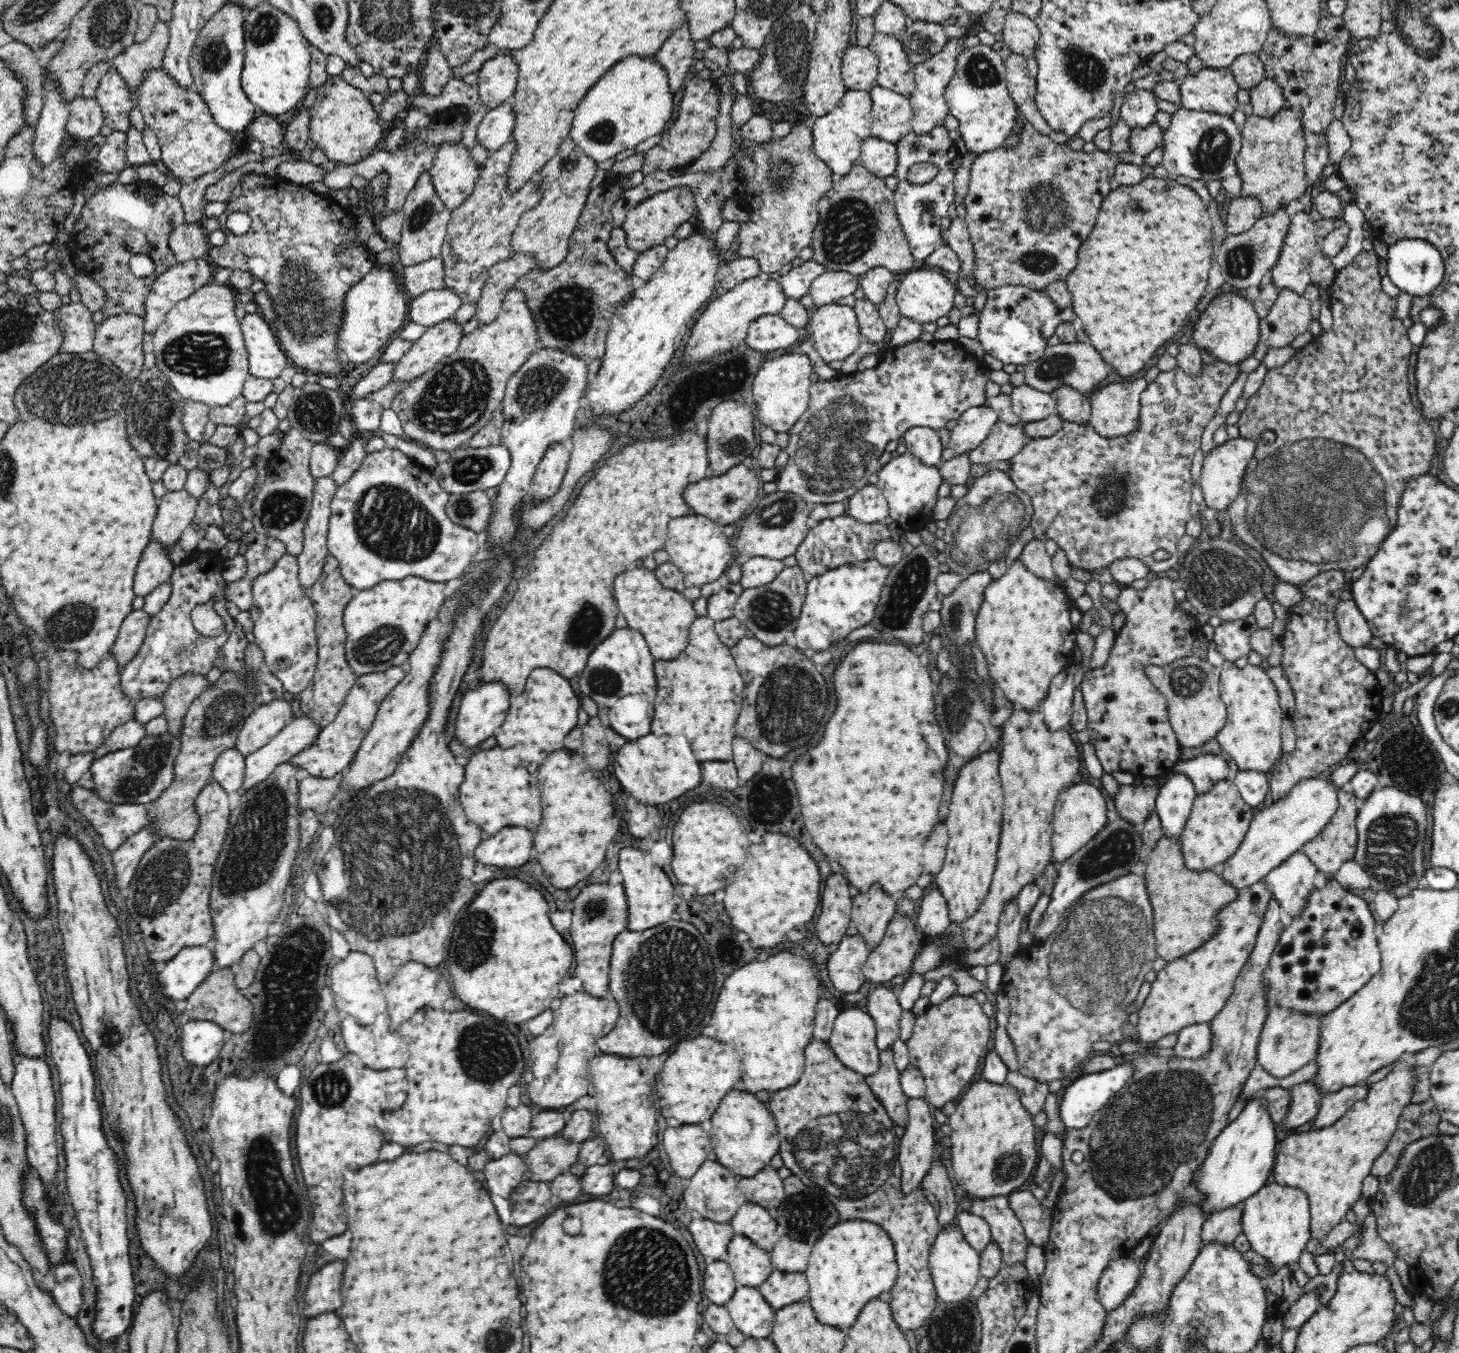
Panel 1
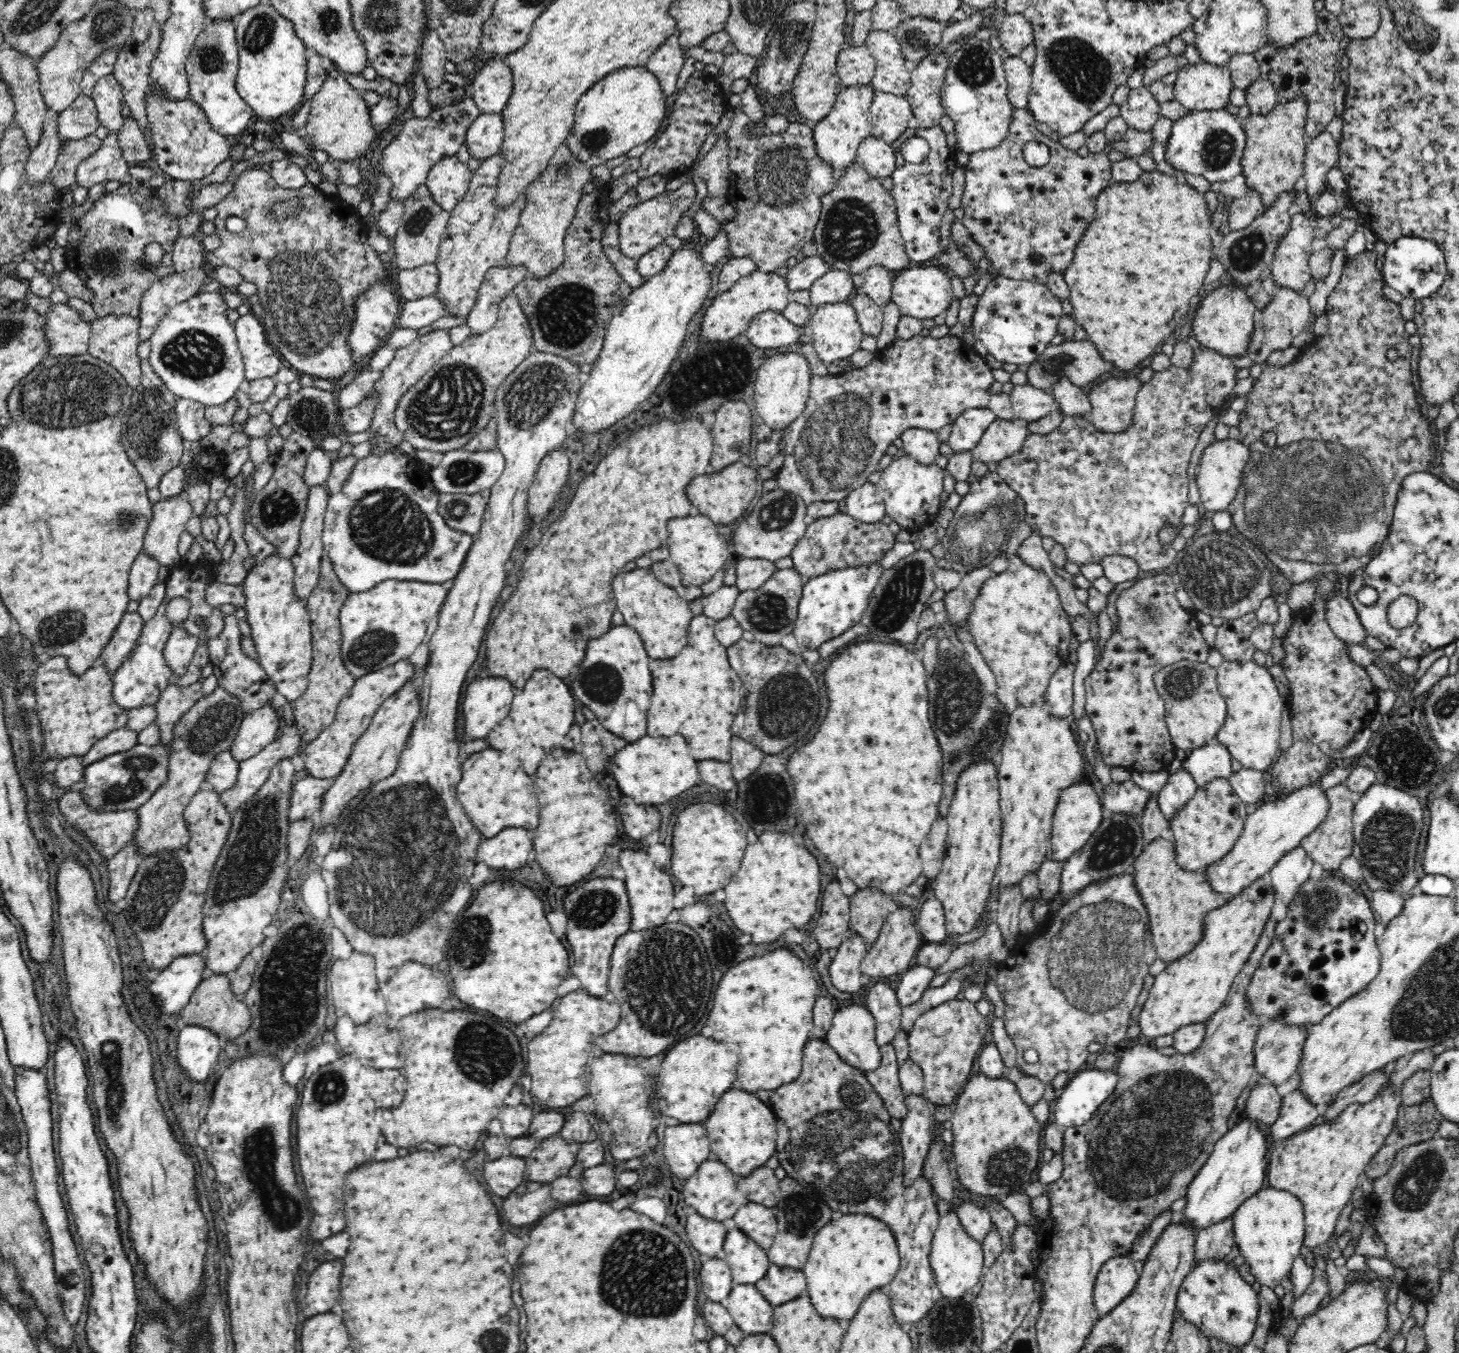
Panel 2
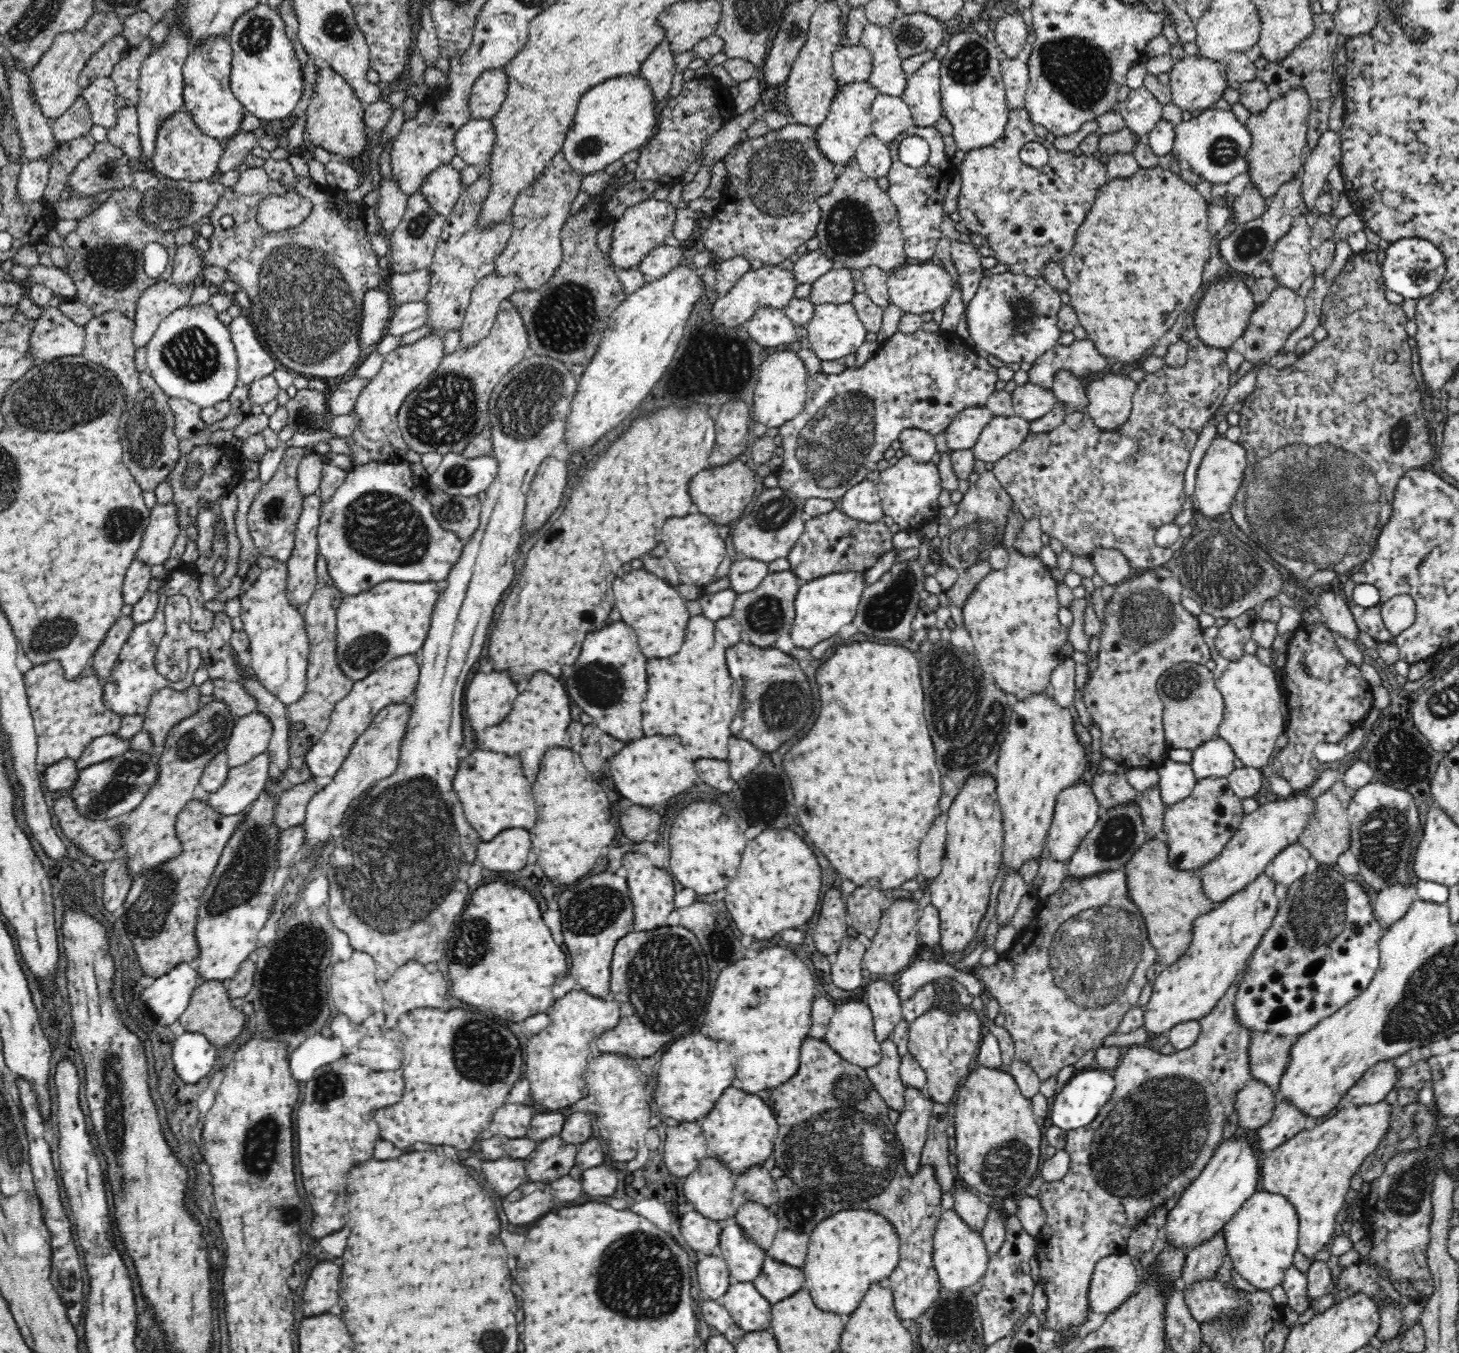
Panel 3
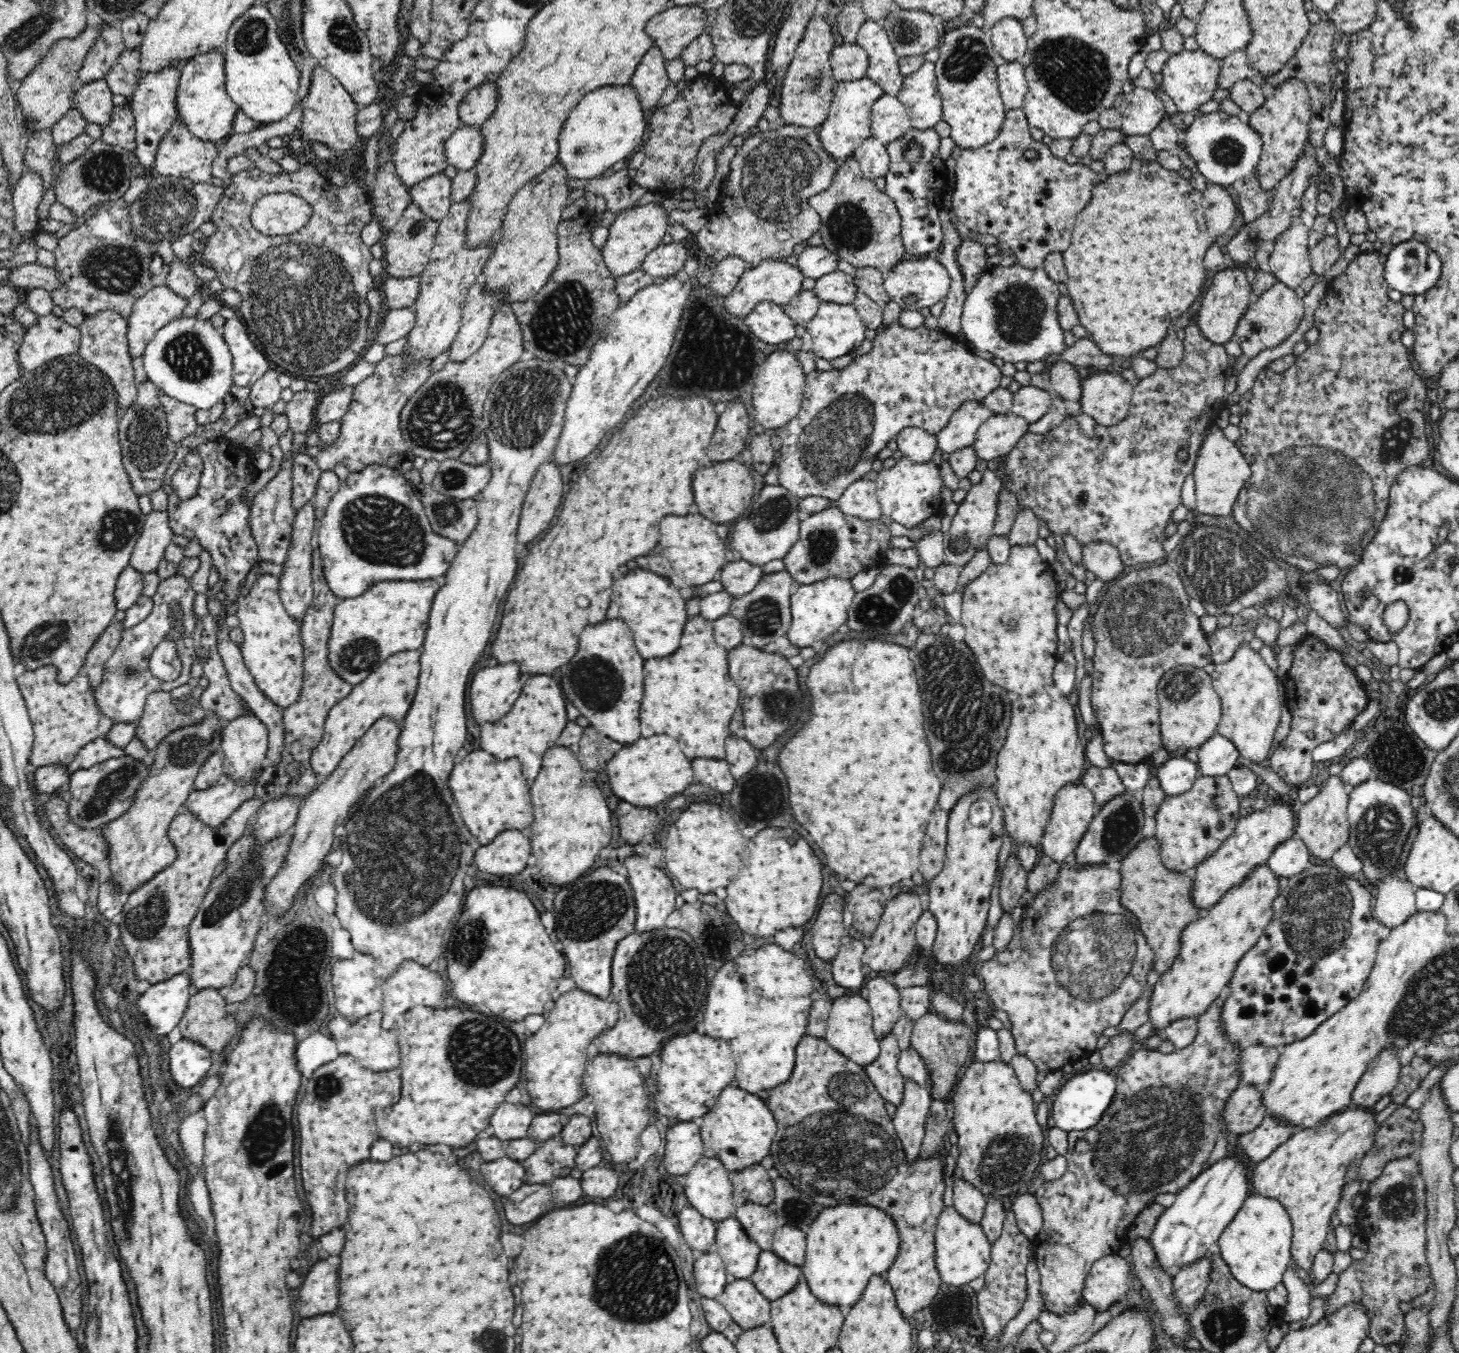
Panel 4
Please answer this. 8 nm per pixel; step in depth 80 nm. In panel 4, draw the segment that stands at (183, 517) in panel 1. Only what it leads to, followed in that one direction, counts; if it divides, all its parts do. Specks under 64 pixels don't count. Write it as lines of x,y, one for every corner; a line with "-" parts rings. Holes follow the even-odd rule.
152,511
143,520
128,565
142,575
155,572
172,536
174,531
170,529
167,511

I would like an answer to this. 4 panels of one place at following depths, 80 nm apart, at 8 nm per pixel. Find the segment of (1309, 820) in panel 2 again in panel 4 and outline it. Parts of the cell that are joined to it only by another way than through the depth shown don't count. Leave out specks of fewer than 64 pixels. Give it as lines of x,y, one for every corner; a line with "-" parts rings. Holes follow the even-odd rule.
1284,803
1268,805
1264,810
1243,817
1237,823
1234,833
1206,861
1194,866
1196,876
1192,880
1190,901
1198,909
1208,910
1234,886
1240,885
1254,866
1267,863
1270,854
1282,842
1295,837
1297,826
1296,805

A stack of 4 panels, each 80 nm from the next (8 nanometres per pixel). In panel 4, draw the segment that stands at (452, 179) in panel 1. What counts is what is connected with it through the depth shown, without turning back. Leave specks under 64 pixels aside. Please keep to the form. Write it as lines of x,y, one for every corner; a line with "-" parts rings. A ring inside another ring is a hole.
444,171
430,175
428,178
410,186
410,204
416,205
432,221
440,221
450,208
450,179

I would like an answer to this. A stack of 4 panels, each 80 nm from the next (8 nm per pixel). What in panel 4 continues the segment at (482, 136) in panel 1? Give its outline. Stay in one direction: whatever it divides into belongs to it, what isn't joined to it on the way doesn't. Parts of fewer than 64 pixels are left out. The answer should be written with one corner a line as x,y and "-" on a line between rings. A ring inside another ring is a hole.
466,125
458,127
453,136
444,142
446,166
453,166
456,172
472,171
480,158
483,144
479,127

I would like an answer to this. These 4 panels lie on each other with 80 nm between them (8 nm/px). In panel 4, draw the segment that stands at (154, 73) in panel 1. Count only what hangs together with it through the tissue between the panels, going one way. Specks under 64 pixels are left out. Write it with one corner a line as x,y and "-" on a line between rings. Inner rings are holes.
180,117
170,127
170,132
162,138
162,142
158,145
157,157
152,167
151,174
162,176
175,176
181,179
188,179
196,183
210,183
212,173
210,166
218,156
220,145
203,142
195,138
184,123
180,123

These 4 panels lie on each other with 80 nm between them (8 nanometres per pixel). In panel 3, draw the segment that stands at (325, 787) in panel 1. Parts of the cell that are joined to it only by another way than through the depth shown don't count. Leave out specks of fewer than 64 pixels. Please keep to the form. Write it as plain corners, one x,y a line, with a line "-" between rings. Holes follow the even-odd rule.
312,779
304,784
299,784
284,791
278,796
276,806
274,806
274,817
271,820
273,826
279,832
284,832
288,828
302,825
304,822
306,806
313,794
320,790
320,786

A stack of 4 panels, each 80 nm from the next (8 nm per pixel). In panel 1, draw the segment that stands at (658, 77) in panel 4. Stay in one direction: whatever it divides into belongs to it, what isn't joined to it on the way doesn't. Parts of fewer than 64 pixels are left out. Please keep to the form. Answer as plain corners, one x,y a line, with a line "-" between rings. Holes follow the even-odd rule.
688,23
677,28
657,50
653,58
666,71
668,89
674,94
684,84
686,72
698,54
694,54
694,41
688,35

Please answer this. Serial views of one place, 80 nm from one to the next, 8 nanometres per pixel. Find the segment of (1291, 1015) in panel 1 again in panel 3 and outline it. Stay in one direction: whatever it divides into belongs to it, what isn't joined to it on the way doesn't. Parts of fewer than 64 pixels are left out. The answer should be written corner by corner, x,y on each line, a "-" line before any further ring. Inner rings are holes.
1270,1033
1252,1036
1248,1046
1250,1080
1263,1082
1271,1088
1278,1086
1294,1040

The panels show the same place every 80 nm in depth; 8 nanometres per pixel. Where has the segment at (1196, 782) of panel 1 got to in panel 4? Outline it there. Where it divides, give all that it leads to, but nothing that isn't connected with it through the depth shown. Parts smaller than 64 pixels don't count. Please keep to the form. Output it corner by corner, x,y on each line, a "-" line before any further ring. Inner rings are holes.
1214,734
1197,749
1201,774
1206,776
1224,776
1236,765
1239,752
1235,744
1222,735

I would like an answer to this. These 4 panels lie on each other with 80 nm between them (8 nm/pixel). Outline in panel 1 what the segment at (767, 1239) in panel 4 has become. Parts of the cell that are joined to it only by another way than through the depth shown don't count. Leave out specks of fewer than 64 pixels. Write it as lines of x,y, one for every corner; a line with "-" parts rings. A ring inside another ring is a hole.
745,1202
730,1220
733,1231
750,1238
756,1246
770,1251
779,1238
777,1220
772,1218
766,1207

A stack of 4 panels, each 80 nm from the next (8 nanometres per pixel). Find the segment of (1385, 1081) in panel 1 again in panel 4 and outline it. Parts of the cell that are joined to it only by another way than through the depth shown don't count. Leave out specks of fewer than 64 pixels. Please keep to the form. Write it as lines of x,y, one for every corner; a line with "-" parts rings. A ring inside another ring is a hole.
1346,1109
1311,1129
1297,1130
1268,1158
1252,1165
1249,1192
1278,1199
1292,1221
1288,1268
1310,1273
1314,1257
1328,1236
1330,1216
1340,1200
1346,1167
1350,1160
1360,1162
1374,1142
1374,1111

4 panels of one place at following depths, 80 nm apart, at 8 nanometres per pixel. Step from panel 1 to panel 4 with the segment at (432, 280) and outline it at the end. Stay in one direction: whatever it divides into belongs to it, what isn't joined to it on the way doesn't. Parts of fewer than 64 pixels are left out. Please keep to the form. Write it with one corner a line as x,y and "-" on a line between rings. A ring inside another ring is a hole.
420,276
410,278
386,278
382,282
382,304
386,310
412,307
420,292

